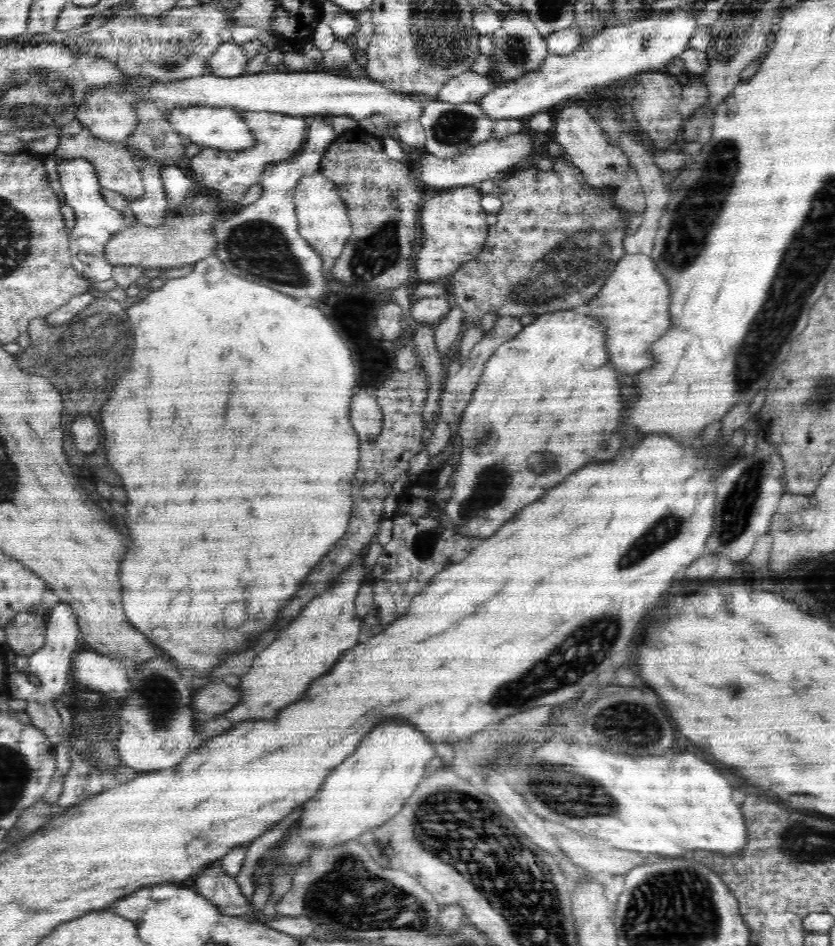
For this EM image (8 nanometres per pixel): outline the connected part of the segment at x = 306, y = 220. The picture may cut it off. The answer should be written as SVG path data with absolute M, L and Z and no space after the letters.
M318 171L303 177L298 182L293 203L295 204L299 233L322 257L322 270L330 274L334 262L342 254L342 250L353 231L345 202L341 199L337 187L326 179L321 171Z

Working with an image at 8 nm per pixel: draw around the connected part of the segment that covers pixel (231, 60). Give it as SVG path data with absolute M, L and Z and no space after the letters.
M232 41L224 42L208 61L209 74L222 78L245 75L248 61L241 46Z

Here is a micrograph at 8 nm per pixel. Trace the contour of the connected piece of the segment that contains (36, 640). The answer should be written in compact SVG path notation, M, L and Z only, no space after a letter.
M37 609L14 616L3 628L7 649L26 658L40 650L45 643L47 615Z

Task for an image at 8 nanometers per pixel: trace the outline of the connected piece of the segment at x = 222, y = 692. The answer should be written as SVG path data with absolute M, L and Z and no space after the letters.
M224 682L207 684L192 696L192 709L196 711L196 720L208 722L214 716L225 714L240 702L240 688Z

